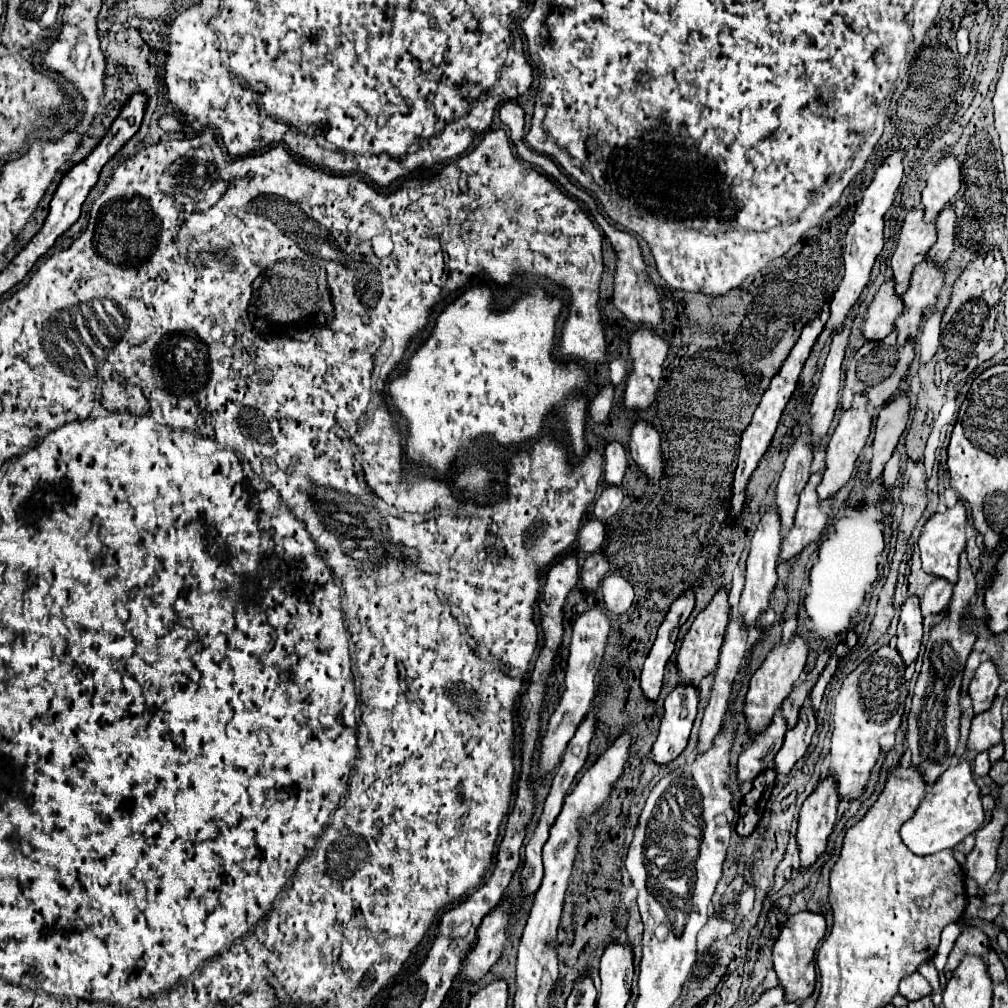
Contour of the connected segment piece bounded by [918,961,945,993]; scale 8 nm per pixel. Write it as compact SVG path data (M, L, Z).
M932 961L925 962L918 968L918 972L923 975L931 984L933 992L943 992L945 987L942 987L939 982L939 973L935 970Z

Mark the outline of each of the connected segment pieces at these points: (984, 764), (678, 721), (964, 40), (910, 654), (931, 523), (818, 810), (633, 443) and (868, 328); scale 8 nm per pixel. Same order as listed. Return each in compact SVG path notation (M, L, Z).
M979 752L975 758L975 764L973 764L973 772L977 776L985 776L989 772L989 768L991 768L991 762L987 758L987 752Z
M677 686L667 696L659 736L651 748L651 760L655 764L667 764L685 750L697 714L697 696L699 692L691 686Z
M959 28L955 40L957 40L957 50L959 50L959 54L965 56L965 54L969 52L969 32L967 32L967 28Z
M911 596L901 606L901 618L899 618L899 626L897 626L897 650L899 650L905 666L915 662L915 658L919 654L919 646L921 646L921 638L923 638L921 622L923 622L923 618L921 618L921 610L919 610L919 598Z
M957 502L953 508L949 508L943 514L931 516L925 526L923 534L919 538L919 550L921 550L921 562L923 570L931 576L945 578L951 584L957 582L957 568L959 568L959 554L965 548L965 526L967 526L967 514L965 514L965 504Z
M829 776L815 788L815 792L803 802L797 826L797 848L801 858L801 872L827 848L827 838L835 826L835 814L839 806L837 784Z
M635 420L631 428L631 438L629 438L629 454L637 462L639 470L651 478L651 480L661 480L663 476L663 454L659 446L659 434L657 430L645 422L645 420Z
M893 280L883 284L873 302L867 308L865 322L863 322L863 340L865 342L879 342L893 332L895 318L903 312L901 298L893 290Z

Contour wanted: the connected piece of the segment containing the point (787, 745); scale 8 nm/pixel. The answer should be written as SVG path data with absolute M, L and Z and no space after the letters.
M805 700L803 708L799 710L799 720L793 730L785 734L785 742L775 756L775 770L779 774L789 774L799 758L805 756L811 736L815 732L815 712L811 708L811 700Z

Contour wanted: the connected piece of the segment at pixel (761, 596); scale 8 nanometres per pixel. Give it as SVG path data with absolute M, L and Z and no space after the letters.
M773 504L763 512L761 522L759 522L755 534L753 534L751 550L749 550L749 558L747 558L745 586L743 586L741 602L739 602L739 608L737 608L737 612L743 614L743 618L745 618L745 626L749 626L749 628L755 626L755 622L759 620L763 610L769 606L771 592L775 590L775 584L777 584L777 558L779 558L779 550L781 550L781 538L783 538L783 532L781 532L781 524L779 524L779 510Z

